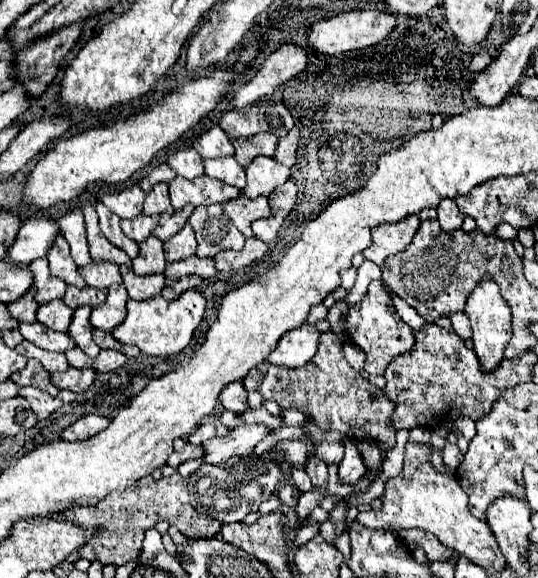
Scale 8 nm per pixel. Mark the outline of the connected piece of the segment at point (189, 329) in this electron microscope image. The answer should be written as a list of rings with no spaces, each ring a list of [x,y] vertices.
[[[186,290],[180,298],[172,302],[164,300],[162,296],[156,296],[144,302],[128,300],[128,316],[120,326],[112,330],[112,336],[120,344],[140,348],[140,352],[148,356],[160,356],[160,358],[172,356],[182,352],[190,344],[192,334],[204,316],[204,308],[206,308],[206,300],[196,290]]]

